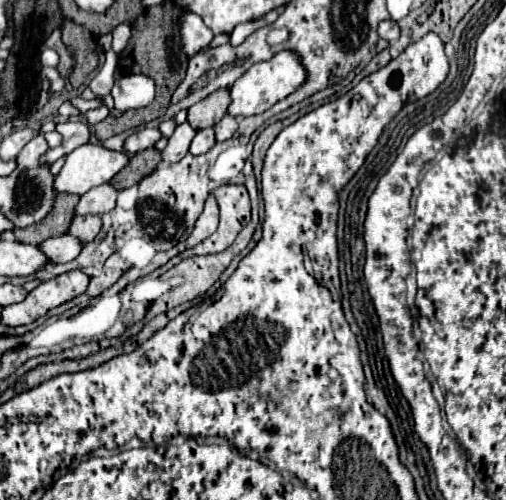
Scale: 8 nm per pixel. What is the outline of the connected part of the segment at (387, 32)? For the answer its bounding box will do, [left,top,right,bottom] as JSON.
[378,21,400,43]

